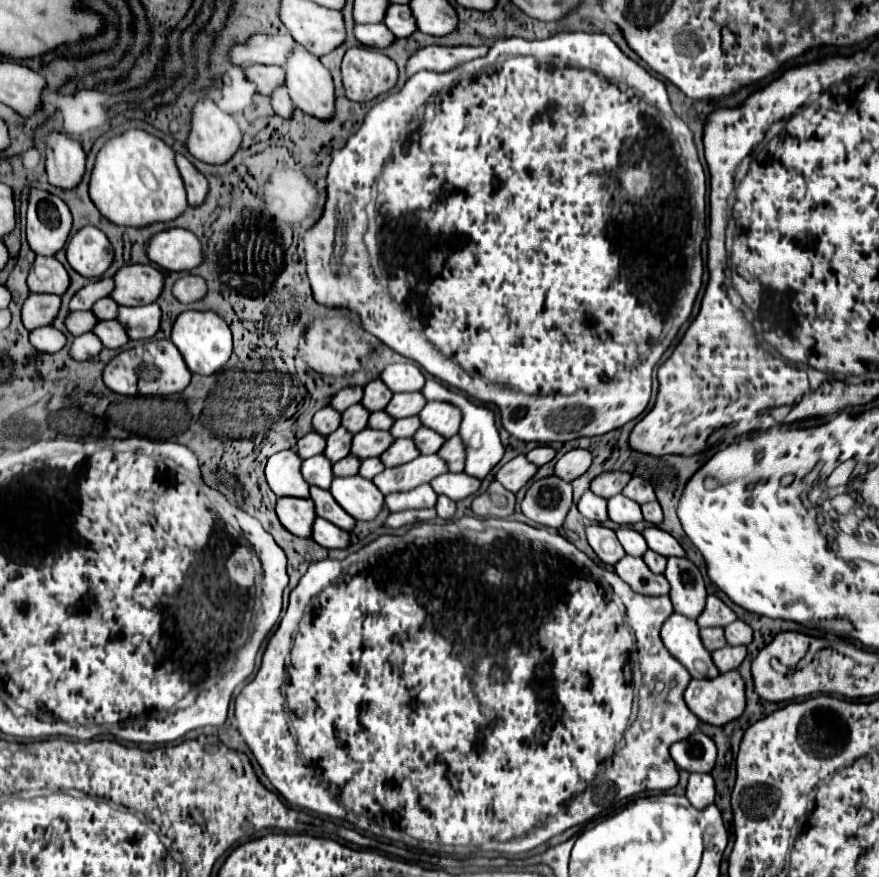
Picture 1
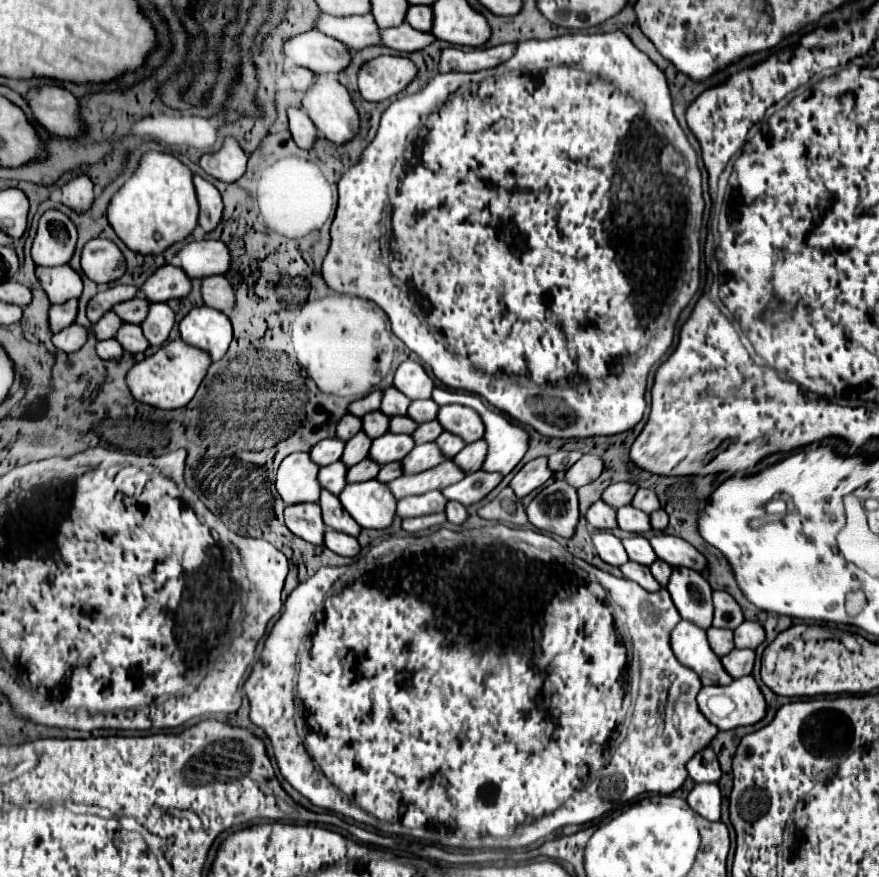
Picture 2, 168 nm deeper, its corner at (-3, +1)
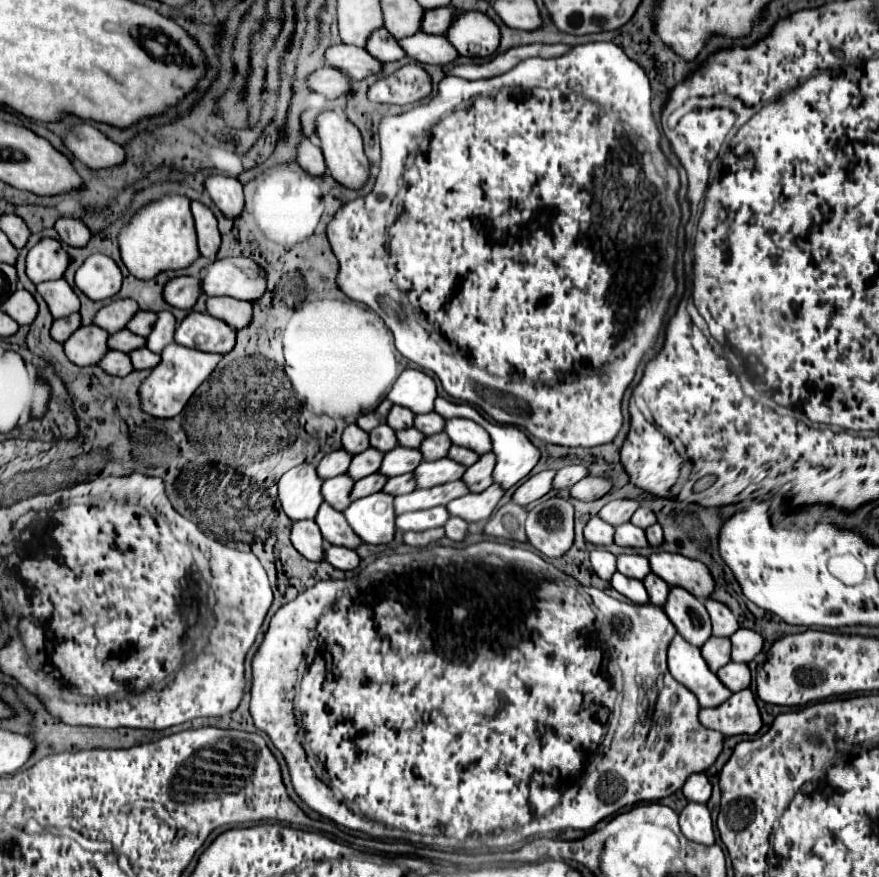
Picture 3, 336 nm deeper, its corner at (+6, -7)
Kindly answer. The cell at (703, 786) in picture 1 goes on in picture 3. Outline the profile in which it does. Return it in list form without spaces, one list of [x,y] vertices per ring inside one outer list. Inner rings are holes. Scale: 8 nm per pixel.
[[[689,803],[681,813],[679,813],[679,827],[681,833],[695,843],[701,845],[713,845],[715,835],[713,835],[713,821],[709,815],[709,809],[699,803]]]

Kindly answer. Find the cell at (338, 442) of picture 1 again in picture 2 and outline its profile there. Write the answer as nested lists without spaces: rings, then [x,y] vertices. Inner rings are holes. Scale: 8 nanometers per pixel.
[[[362,431],[356,433],[354,437],[350,437],[350,441],[346,441],[346,447],[344,447],[344,453],[342,453],[342,463],[346,467],[352,467],[358,461],[366,459],[370,443],[372,443],[372,439],[366,437],[366,433],[362,433]]]

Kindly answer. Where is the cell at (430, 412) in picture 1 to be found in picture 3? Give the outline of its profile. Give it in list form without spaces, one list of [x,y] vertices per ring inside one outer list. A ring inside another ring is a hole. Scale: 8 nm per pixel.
[[[447,419],[445,433],[453,441],[453,445],[467,447],[475,453],[489,453],[493,449],[489,433],[471,419]]]

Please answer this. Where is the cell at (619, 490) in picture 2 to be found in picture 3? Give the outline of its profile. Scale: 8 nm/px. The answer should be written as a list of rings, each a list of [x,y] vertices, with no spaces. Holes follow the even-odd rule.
[[[615,499],[615,501],[607,503],[607,505],[599,511],[599,517],[601,517],[603,521],[607,521],[609,525],[617,527],[617,525],[627,523],[637,509],[639,509],[639,503],[633,501],[633,499]]]

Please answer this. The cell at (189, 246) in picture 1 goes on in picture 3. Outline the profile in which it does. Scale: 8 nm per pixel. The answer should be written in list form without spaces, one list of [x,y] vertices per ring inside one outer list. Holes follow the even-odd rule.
[[[247,257],[215,261],[203,279],[205,295],[227,295],[241,301],[259,301],[267,289],[265,269]]]

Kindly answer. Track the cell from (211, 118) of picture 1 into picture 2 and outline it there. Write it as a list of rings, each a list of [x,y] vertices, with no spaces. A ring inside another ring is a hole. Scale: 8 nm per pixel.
[[[226,137],[218,151],[200,157],[200,167],[212,177],[224,183],[232,183],[244,175],[246,161],[248,157],[240,147],[240,143],[234,137]]]

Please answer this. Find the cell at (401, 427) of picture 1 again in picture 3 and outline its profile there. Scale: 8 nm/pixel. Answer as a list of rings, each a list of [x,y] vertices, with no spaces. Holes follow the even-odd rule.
[[[437,433],[437,435],[427,437],[427,439],[423,441],[423,445],[419,447],[419,451],[423,453],[425,461],[437,461],[437,459],[441,459],[441,457],[447,457],[451,445],[453,445],[453,443],[449,441],[447,433]]]

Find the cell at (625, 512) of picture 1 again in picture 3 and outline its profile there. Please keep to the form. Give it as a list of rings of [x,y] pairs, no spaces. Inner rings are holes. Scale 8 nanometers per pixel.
[[[625,523],[615,529],[615,543],[619,547],[635,547],[635,549],[649,545],[645,531],[641,531],[639,527],[635,527],[631,523]]]

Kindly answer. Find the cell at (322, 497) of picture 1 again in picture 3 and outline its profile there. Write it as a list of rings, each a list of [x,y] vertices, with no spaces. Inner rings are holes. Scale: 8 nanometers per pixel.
[[[329,503],[321,505],[315,521],[323,533],[323,539],[331,545],[357,549],[363,543],[359,535],[351,529],[351,525],[345,521],[345,515],[341,511],[335,511]]]

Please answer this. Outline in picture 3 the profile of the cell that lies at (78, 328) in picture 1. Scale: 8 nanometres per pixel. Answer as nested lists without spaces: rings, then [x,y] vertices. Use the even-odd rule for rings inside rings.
[[[127,329],[111,335],[109,339],[109,349],[117,349],[123,353],[131,353],[133,349],[141,349],[141,347],[145,347],[145,337],[129,333]]]

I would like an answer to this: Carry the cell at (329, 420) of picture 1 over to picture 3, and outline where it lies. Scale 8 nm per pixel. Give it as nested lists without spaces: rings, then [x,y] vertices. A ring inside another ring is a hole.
[[[349,425],[343,431],[343,449],[351,455],[363,453],[365,449],[369,449],[369,433],[365,433],[363,429],[359,429],[357,425]]]

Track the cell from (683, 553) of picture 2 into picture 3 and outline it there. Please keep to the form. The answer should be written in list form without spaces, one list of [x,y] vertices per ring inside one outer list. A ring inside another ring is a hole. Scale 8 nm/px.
[[[659,551],[649,557],[649,563],[653,573],[659,575],[663,581],[667,581],[669,585],[681,585],[699,599],[711,597],[715,589],[715,581],[701,561],[687,559],[677,553]]]

